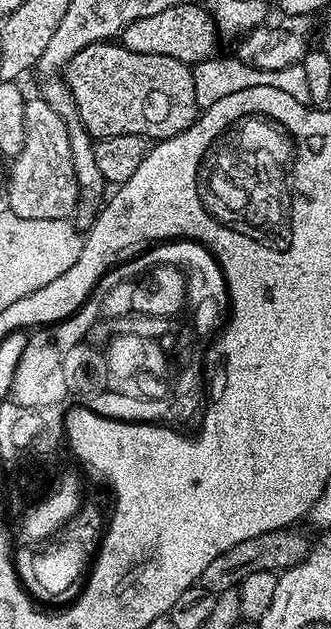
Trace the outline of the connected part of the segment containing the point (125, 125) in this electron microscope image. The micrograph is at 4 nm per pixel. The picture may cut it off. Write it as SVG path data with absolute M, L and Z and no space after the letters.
M115 41L95 42L79 50L62 71L63 81L68 83L78 108L80 122L93 139L133 134L149 140L173 138L188 130L198 117L198 107L194 96L194 76L192 66L174 56L143 55L128 51Z

